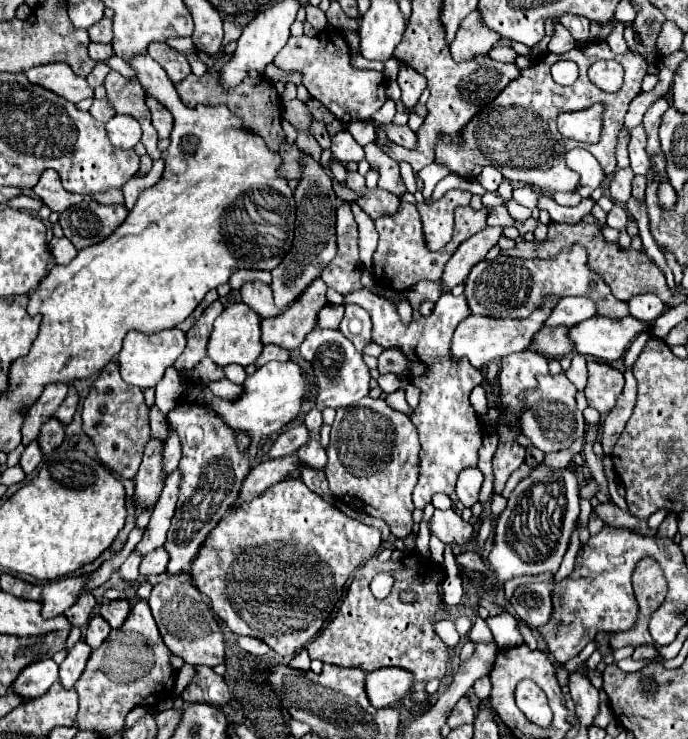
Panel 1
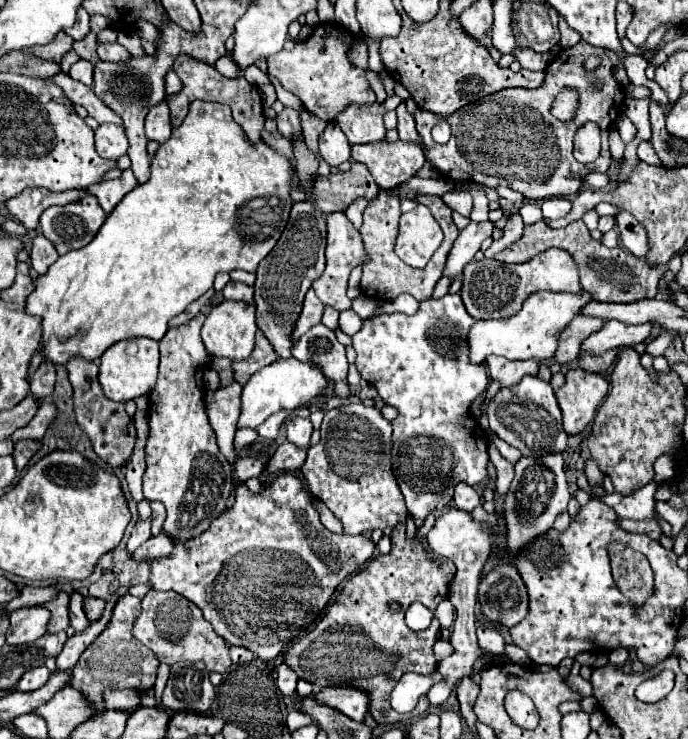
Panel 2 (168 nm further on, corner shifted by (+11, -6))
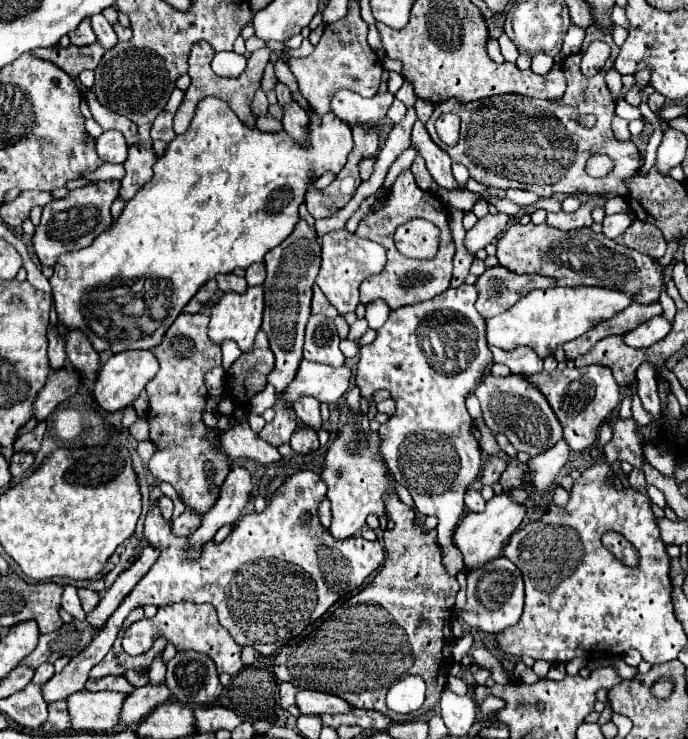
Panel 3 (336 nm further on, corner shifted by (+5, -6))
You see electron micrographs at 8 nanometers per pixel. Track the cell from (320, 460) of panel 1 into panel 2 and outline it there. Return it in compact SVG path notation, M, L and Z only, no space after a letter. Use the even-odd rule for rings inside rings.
M292 417L288 421L288 441L308 447L314 428L308 417Z

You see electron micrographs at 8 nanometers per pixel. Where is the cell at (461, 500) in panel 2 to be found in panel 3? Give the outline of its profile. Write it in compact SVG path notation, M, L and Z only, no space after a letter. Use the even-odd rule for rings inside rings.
M474 487L466 491L464 501L466 501L466 507L468 507L470 511L484 511L484 507L486 507L486 501L482 499L480 491L478 491L478 489L474 489Z

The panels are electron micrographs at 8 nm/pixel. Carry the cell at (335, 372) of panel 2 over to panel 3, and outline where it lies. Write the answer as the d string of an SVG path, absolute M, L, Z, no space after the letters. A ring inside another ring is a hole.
M312 315L308 325L306 325L306 341L304 341L304 359L308 361L316 361L316 363L326 363L326 365L332 365L332 367L342 367L346 357L342 355L340 347L340 337L336 333L336 327L334 327L334 321L324 317L324 315Z

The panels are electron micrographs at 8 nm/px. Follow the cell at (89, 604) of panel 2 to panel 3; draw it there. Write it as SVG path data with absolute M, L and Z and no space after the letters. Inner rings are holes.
M78 589L78 595L80 595L80 601L82 601L82 609L86 613L94 611L94 607L100 603L100 595L92 589Z

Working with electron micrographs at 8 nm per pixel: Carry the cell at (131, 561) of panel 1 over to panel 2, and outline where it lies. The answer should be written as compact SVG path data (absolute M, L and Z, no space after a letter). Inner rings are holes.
M148 517L148 519L144 519L144 521L138 521L136 525L134 525L134 529L132 529L132 535L130 535L130 539L128 539L128 551L130 553L134 553L136 551L136 547L140 547L146 539L150 539L150 523L152 523L152 519Z

